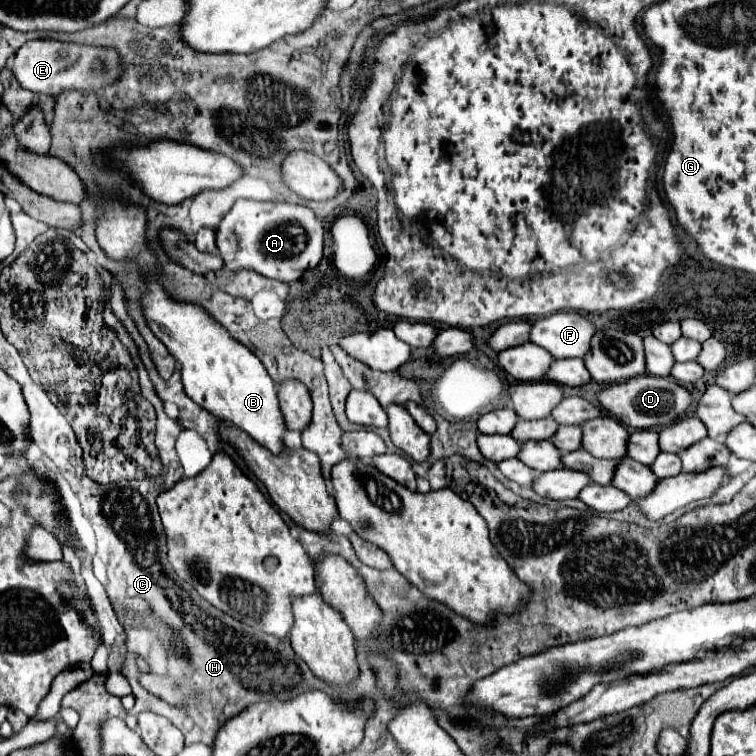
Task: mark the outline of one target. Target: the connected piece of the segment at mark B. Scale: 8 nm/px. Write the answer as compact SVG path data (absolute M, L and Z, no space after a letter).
M156 282L148 284L142 304L148 326L182 366L182 384L186 394L216 418L232 422L236 428L244 430L274 456L282 454L288 426L278 406L276 384L268 376L260 358L256 358L256 354L252 354L240 342L232 340L230 334L206 310L170 300Z

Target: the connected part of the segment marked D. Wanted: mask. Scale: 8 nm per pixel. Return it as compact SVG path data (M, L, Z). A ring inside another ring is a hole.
M636 376L620 384L612 384L610 388L600 392L600 404L612 416L616 416L624 426L636 430L648 430L654 426L668 426L678 416L686 414L692 406L692 394L684 386L672 382L672 378L658 376Z

